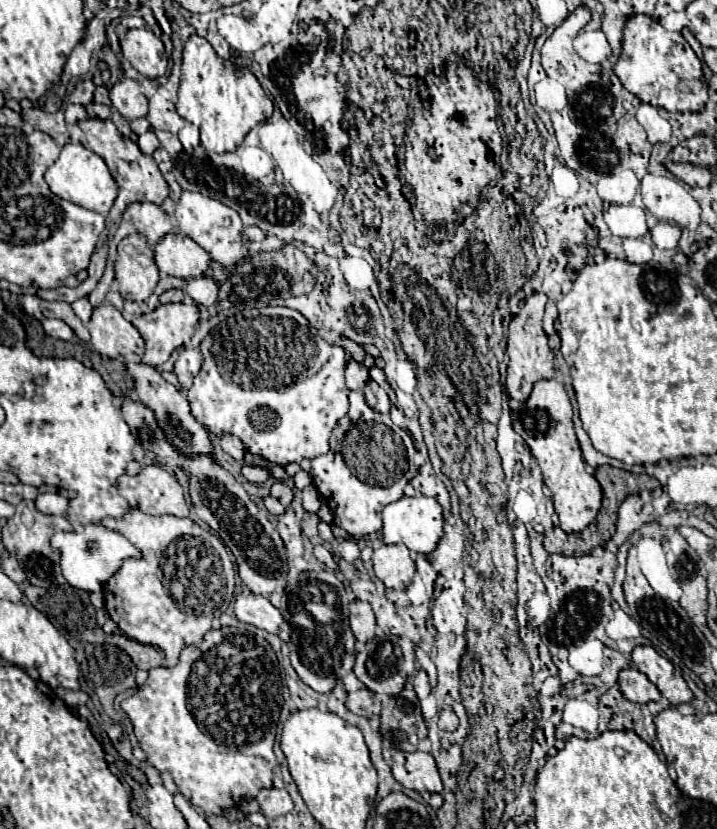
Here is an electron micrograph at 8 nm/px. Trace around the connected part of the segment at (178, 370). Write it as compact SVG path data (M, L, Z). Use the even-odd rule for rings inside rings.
M183 349L183 351L179 351L179 357L175 361L173 373L179 379L179 389L181 391L187 391L191 387L191 381L199 373L201 363L203 363L203 355L197 349Z

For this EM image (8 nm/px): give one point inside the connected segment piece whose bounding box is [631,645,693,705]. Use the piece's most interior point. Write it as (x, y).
(669, 681)

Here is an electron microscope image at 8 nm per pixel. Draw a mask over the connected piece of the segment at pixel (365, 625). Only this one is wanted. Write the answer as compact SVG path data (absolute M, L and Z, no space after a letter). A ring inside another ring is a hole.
M353 601L349 605L349 621L351 621L351 631L359 643L367 643L375 637L375 615L371 611L369 603L363 601Z

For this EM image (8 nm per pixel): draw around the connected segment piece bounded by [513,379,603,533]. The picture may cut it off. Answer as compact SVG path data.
M555 379L535 383L533 393L525 401L525 405L517 413L513 413L513 429L525 439L531 453L539 461L545 485L553 493L553 503L561 521L561 529L565 533L583 531L601 509L603 489L595 479L595 475L587 473L585 459L581 455L579 441L573 429L571 401L567 397L563 383Z

